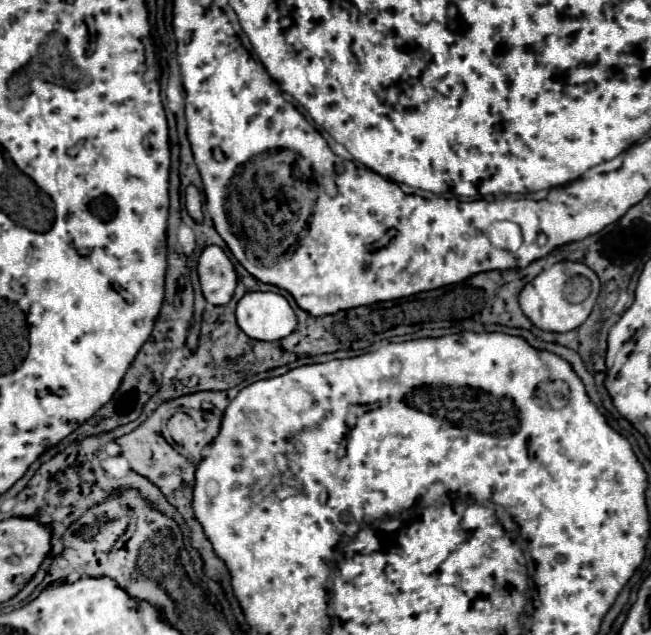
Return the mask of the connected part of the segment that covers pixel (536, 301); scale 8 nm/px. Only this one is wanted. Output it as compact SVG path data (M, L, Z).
M560 261L552 265L548 271L542 271L542 275L532 279L520 291L520 307L536 327L544 331L566 333L580 327L588 319L598 293L600 293L600 279L588 265L574 261Z

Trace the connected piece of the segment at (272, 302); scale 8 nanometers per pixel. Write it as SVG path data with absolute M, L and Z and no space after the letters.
M250 291L236 307L240 329L258 341L278 341L296 327L296 315L280 293Z

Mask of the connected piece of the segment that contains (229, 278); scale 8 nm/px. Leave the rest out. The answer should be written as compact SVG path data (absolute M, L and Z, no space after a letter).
M210 245L202 251L198 261L198 277L208 303L226 305L232 299L238 279L236 269L218 245Z

